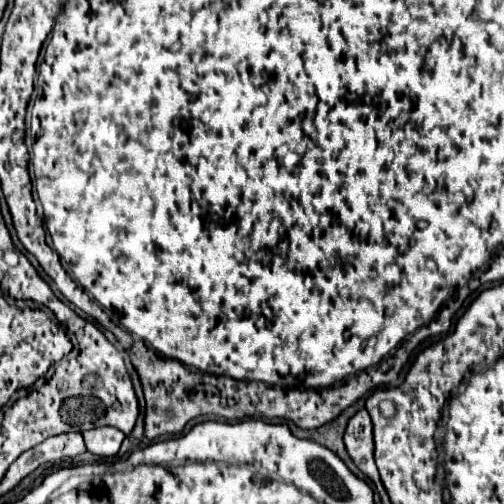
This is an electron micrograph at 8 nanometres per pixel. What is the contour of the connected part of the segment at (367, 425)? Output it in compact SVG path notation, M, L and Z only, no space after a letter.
M360 409L348 423L344 433L344 443L348 455L356 463L356 467L368 475L374 485L380 485L378 469L374 463L374 441L372 441L372 421L366 409Z

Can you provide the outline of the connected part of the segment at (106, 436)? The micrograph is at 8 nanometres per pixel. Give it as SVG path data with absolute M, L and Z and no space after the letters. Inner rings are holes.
M100 427L100 429L90 429L84 431L84 441L86 441L86 449L94 455L102 455L102 457L112 457L118 453L122 441L124 441L124 433L120 433L118 429L112 427Z

